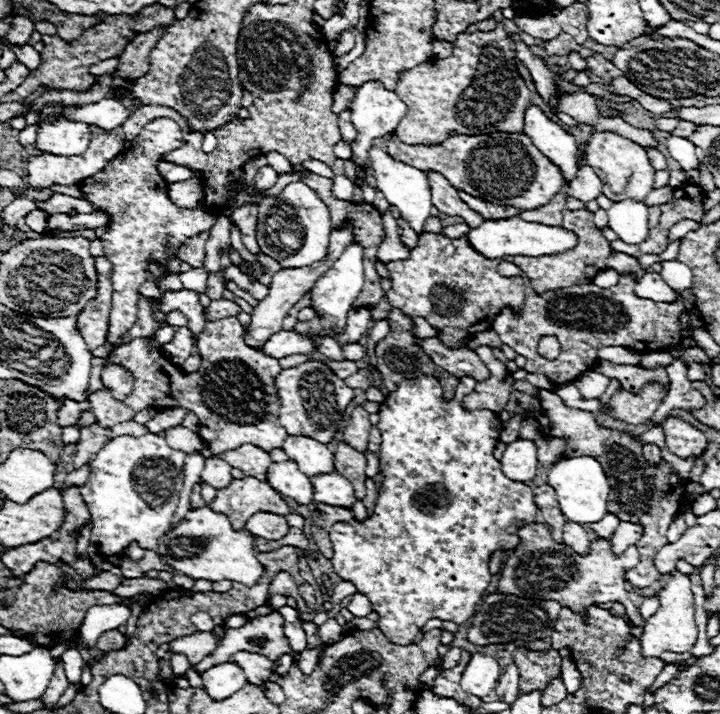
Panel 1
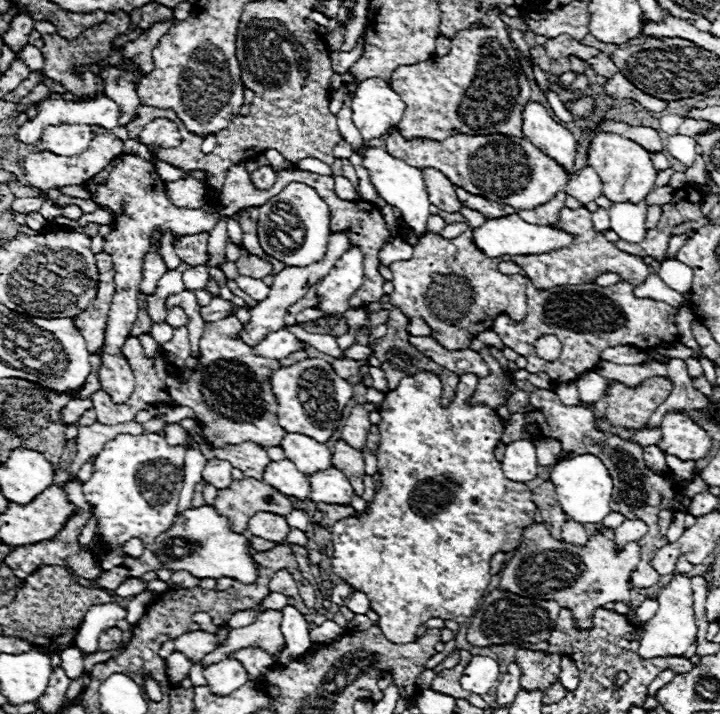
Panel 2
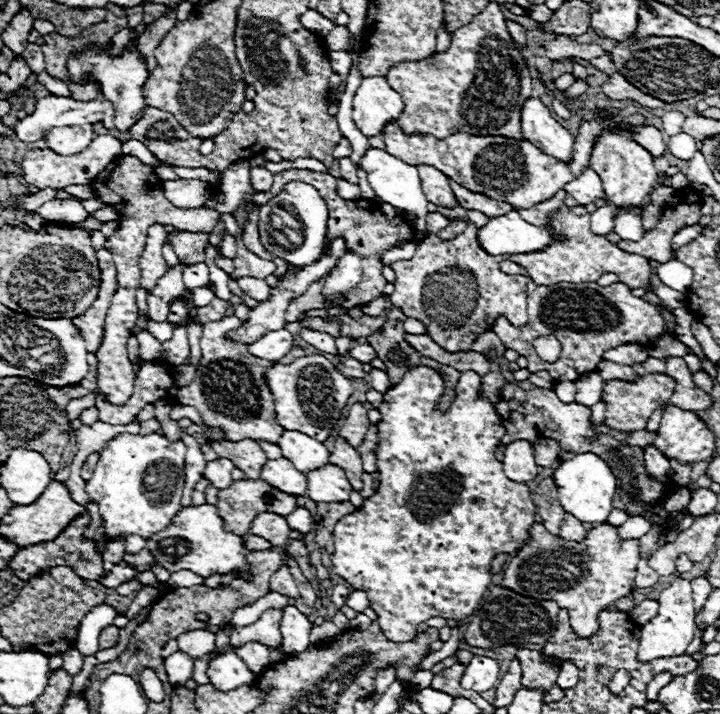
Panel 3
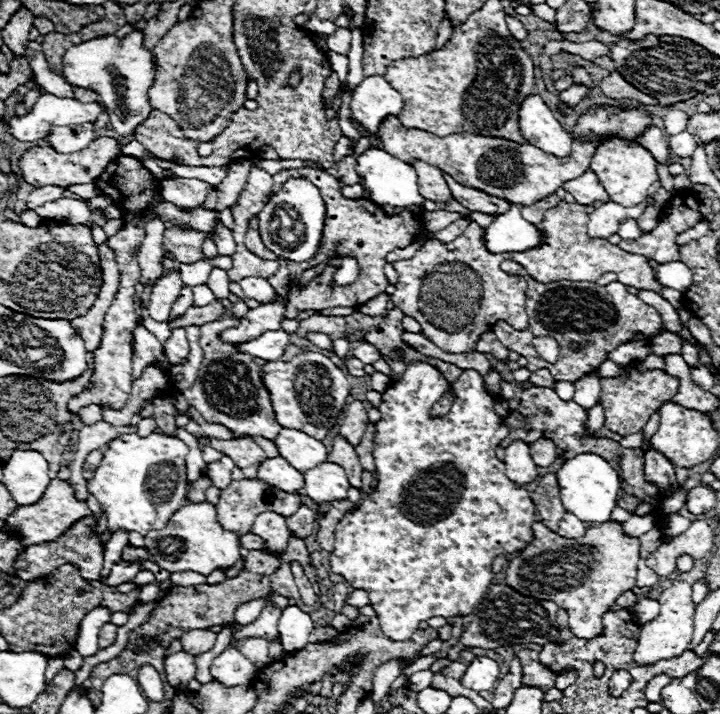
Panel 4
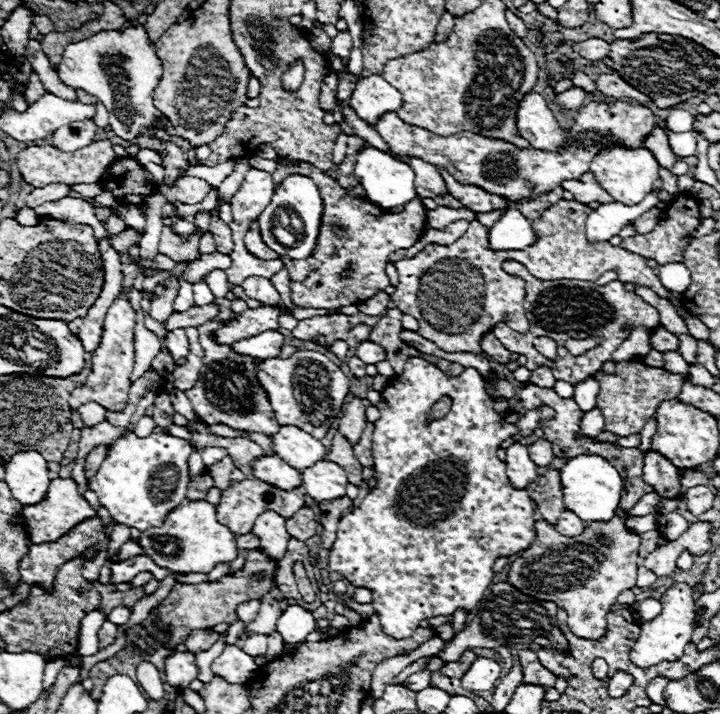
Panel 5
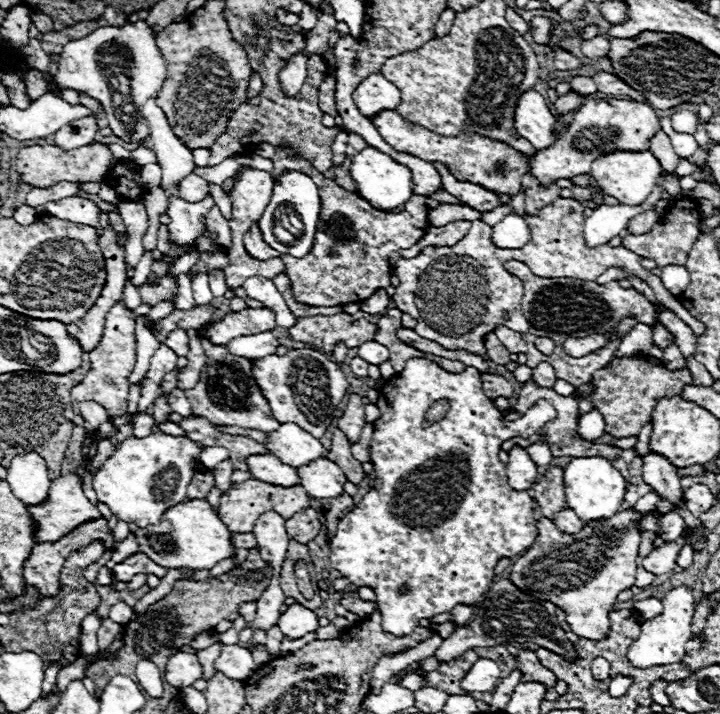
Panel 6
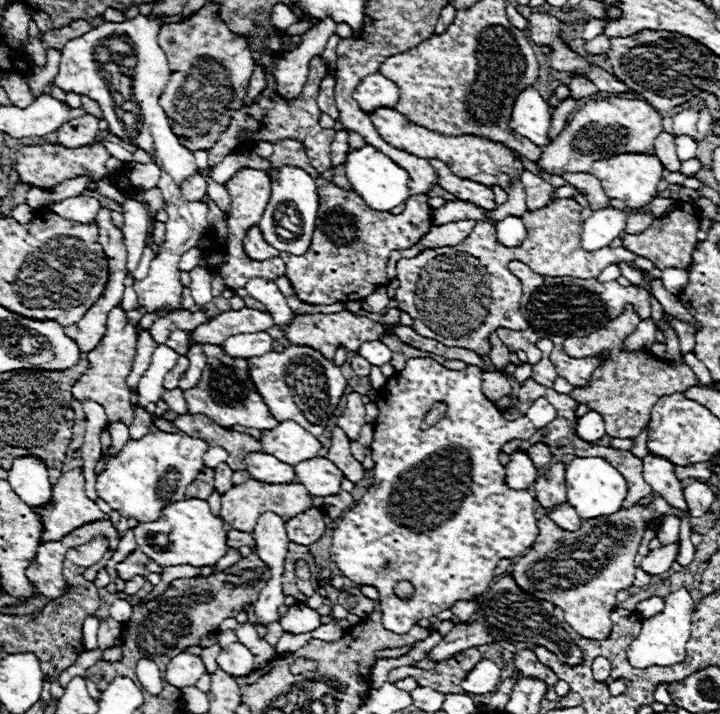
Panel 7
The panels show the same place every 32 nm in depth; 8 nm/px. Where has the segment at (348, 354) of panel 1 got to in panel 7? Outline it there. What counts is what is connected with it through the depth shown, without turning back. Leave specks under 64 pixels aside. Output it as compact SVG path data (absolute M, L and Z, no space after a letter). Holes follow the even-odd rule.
M372 340L372 342L364 342L364 346L360 346L358 350L360 356L364 356L372 366L384 366L392 360L392 352L386 344L382 344L380 340Z

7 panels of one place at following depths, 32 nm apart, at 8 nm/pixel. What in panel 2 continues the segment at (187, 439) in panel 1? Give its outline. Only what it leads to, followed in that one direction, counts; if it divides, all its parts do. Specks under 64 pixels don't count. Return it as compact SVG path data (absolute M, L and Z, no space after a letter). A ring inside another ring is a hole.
M166 424L166 426L164 426L164 436L166 436L168 442L172 442L172 444L182 444L182 446L186 446L186 436L188 436L188 432L186 432L180 424Z

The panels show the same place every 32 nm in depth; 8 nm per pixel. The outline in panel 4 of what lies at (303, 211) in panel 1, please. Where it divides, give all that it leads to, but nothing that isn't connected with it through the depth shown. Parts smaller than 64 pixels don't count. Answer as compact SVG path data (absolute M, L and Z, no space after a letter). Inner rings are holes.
M290 178L290 180L288 180L288 182L284 182L284 186L282 186L282 188L280 188L280 190L278 190L272 198L270 198L268 206L264 206L264 210L258 214L262 242L264 242L270 250L280 248L280 252L278 252L278 256L280 256L280 258L288 258L288 260L294 260L294 262L304 262L304 260L310 260L310 258L314 258L314 254L316 254L316 250L318 250L318 246L320 246L320 236L322 236L324 216L326 216L326 208L324 208L324 200L322 200L322 196L320 196L318 188L316 188L312 182L304 180L304 178ZM282 206L292 206L292 208L298 212L300 220L306 224L306 234L304 234L304 240L302 240L302 242L300 242L294 250L286 250L286 248L282 248L282 246L278 246L278 244L274 244L274 242L270 244L268 224L270 224L270 220L272 220L274 208L282 208Z

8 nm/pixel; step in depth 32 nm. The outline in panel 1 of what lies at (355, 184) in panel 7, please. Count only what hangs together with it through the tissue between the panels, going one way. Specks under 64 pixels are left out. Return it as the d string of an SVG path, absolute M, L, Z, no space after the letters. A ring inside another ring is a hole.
M372 146L368 152L368 160L366 166L372 168L374 178L376 178L376 188L384 194L384 198L388 200L390 206L396 206L402 214L402 218L410 224L410 228L414 228L418 234L422 234L422 224L426 222L426 218L430 216L430 208L432 208L432 200L430 200L430 188L428 188L428 180L426 174L414 166L408 166L404 162L394 160L390 154L386 154L382 148Z

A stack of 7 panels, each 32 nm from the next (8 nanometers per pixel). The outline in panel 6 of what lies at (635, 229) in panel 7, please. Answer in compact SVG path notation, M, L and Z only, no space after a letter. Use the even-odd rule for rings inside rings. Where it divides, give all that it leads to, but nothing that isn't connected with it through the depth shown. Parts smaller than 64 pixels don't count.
M654 210L642 212L642 214L638 214L636 218L632 218L628 222L628 232L630 234L644 234L644 232L648 232L654 226L656 220L658 220L658 214Z

